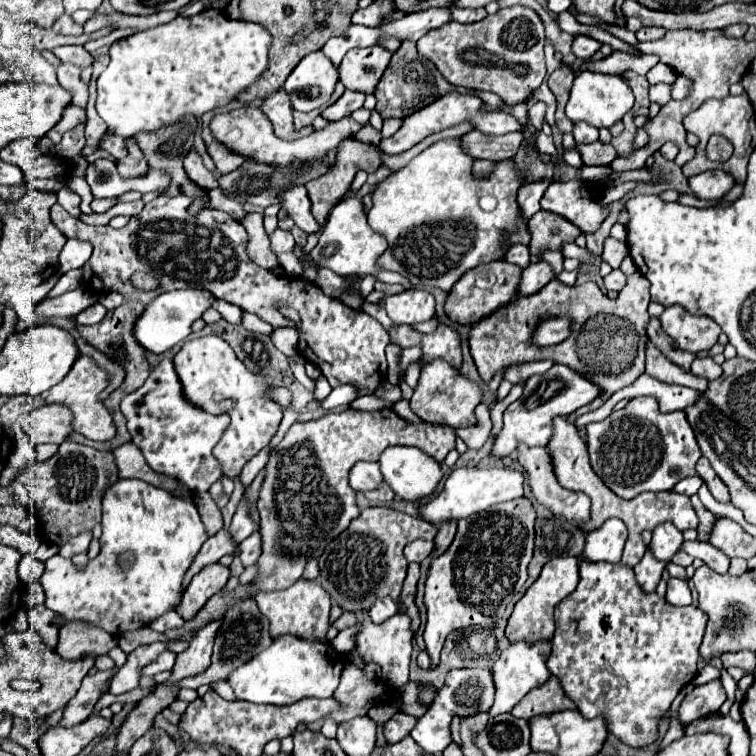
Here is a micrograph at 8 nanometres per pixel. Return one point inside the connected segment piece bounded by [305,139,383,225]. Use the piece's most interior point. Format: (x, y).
(325, 192)

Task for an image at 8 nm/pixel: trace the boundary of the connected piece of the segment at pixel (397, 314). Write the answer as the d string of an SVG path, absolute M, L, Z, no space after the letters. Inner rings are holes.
M407 289L399 295L391 295L385 299L387 315L397 325L423 323L433 319L435 315L435 299L431 293L421 289Z

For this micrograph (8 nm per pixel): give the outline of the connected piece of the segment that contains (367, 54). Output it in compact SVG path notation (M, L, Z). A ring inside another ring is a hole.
M381 45L351 49L339 65L339 81L345 85L345 89L371 95L385 67L389 65L389 59L391 53L381 51Z

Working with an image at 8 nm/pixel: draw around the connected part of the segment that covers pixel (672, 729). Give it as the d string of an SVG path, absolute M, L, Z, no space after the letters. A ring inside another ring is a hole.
M680 691L677 698L675 698L675 700L673 701L670 707L670 711L671 711L670 721L671 722L669 724L669 729L662 740L659 751L661 751L663 747L666 747L667 745L669 745L669 743L681 738L684 735L683 726L680 722L678 722L679 721L678 709L685 695L686 694L683 693L683 691Z

